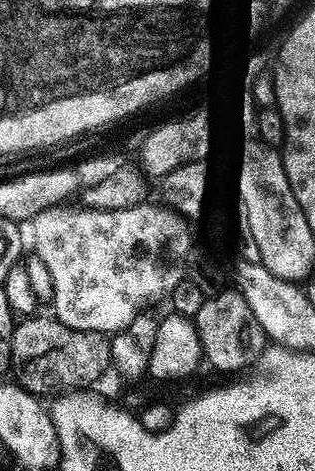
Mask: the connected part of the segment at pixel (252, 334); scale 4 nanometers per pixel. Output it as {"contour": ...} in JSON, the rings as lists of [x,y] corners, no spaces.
{"contour":[[[224,288],[218,294],[204,297],[201,312],[195,314],[193,321],[206,365],[215,370],[243,370],[253,365],[262,356],[263,349],[269,346],[269,339],[245,296],[235,288]]]}

